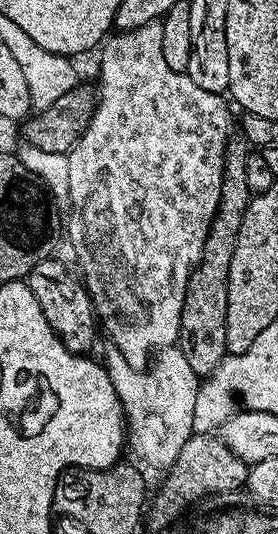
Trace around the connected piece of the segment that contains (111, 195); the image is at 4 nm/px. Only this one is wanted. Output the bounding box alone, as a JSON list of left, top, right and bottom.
[67,21,231,368]

